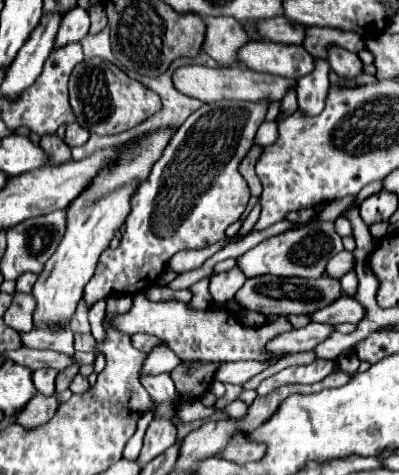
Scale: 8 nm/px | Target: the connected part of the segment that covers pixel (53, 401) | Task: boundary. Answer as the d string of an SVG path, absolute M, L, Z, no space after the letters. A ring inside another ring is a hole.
M54 392L52 396L44 396L44 394L36 394L26 406L24 410L18 414L16 422L26 426L26 428L34 428L40 426L44 422L48 422L52 418L52 414L58 410L60 400L58 394Z

